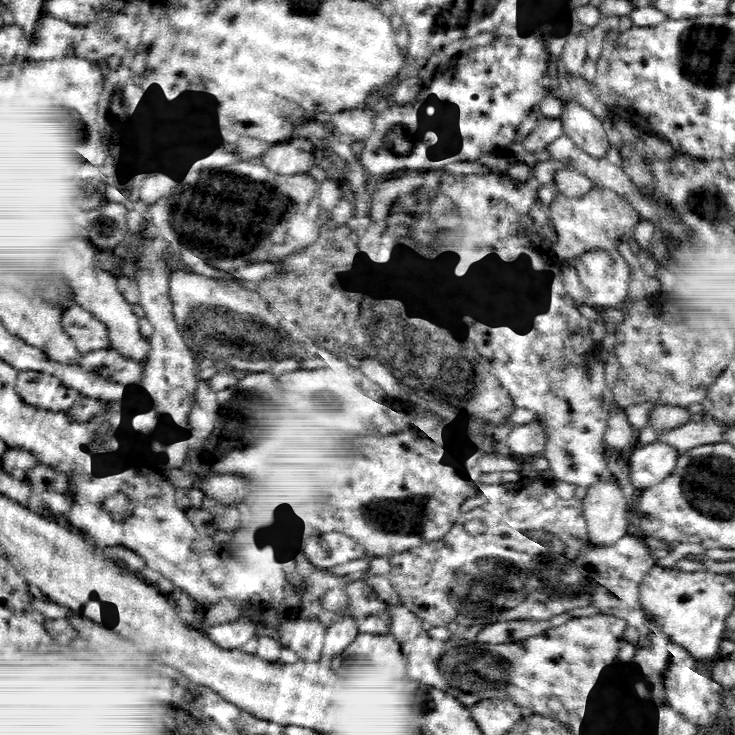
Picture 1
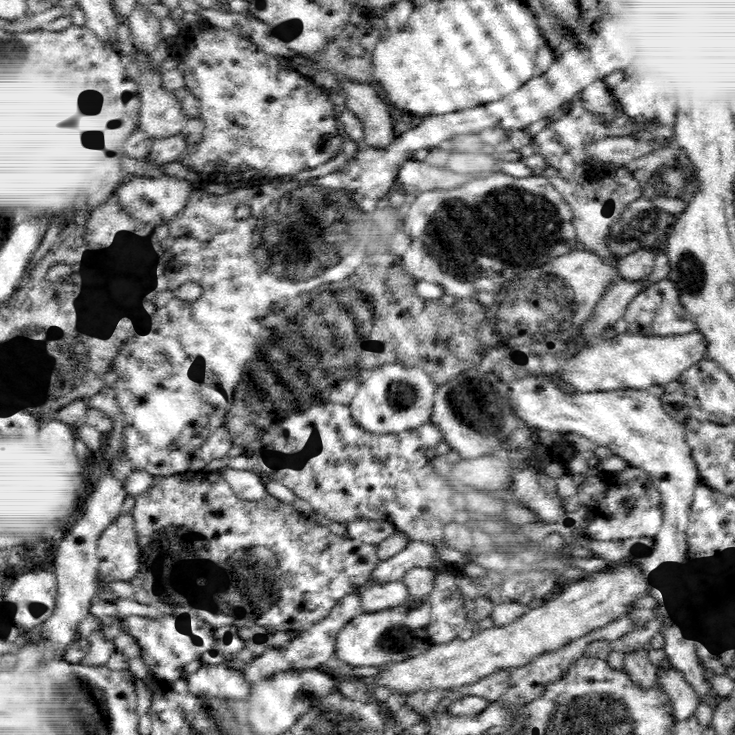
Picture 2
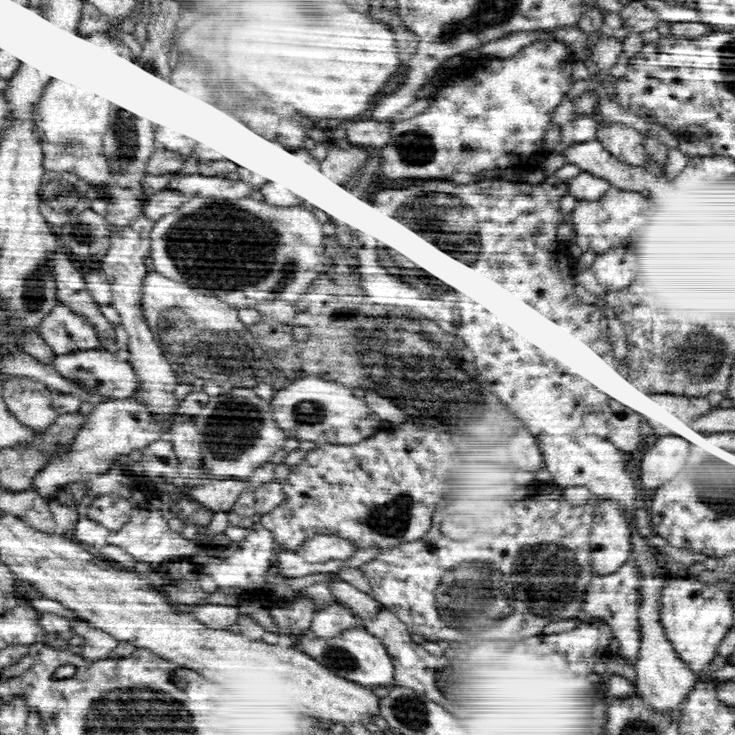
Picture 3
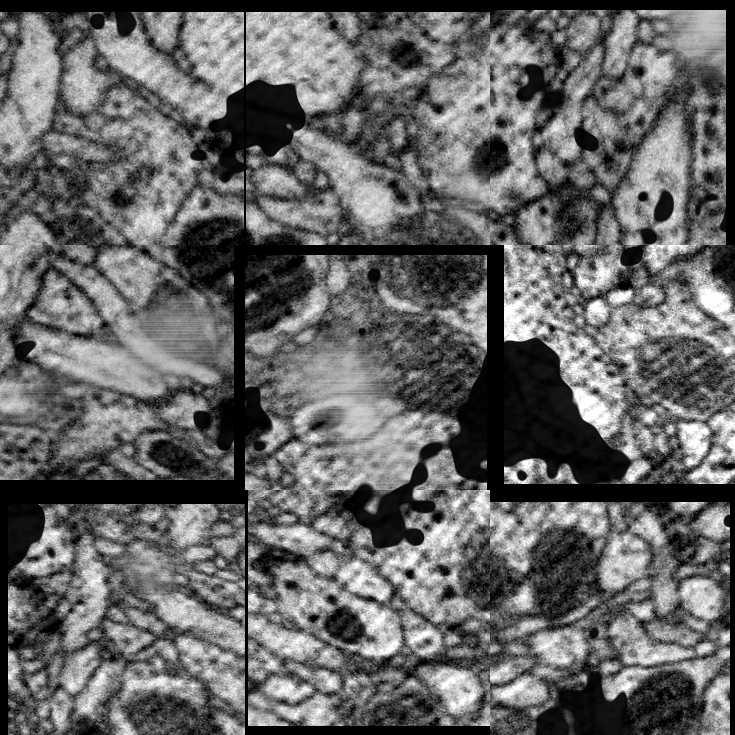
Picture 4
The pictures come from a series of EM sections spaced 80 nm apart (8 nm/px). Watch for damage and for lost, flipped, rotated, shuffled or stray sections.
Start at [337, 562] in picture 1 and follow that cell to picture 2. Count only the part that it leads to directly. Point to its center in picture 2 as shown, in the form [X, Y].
[366, 531]

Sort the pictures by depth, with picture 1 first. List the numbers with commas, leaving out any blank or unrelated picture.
1, 3, 2, 4

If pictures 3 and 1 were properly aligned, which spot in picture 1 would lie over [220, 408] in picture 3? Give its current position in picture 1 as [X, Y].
[239, 392]

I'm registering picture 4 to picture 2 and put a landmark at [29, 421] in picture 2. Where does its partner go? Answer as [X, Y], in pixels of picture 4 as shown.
[716, 421]

